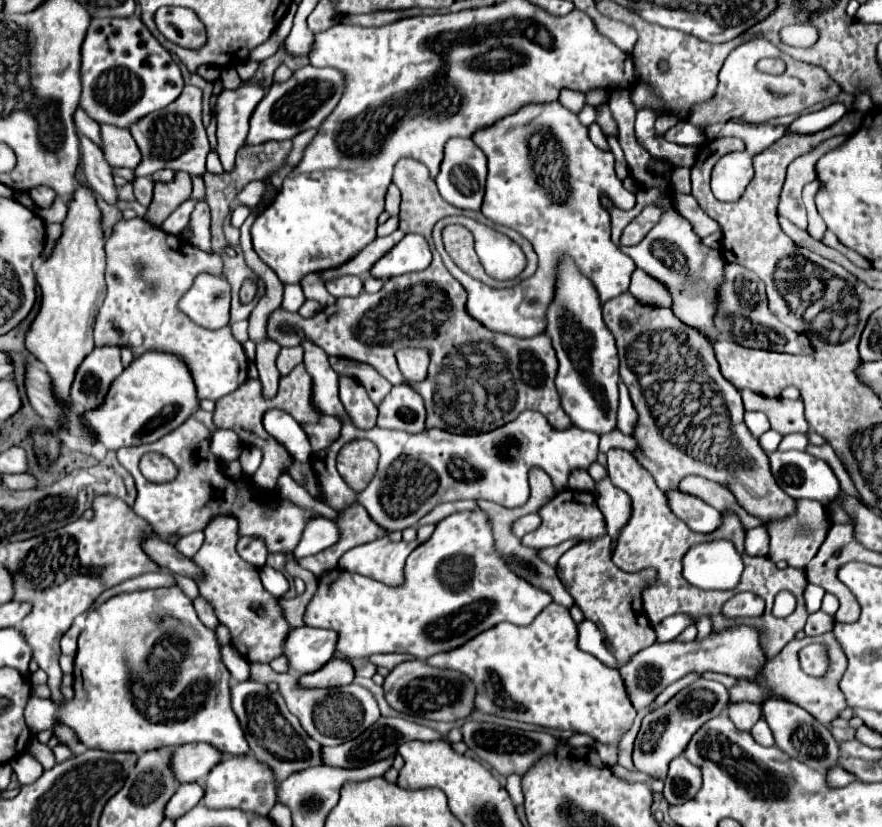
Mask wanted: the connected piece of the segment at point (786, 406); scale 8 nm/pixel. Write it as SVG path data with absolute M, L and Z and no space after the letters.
M743 390L741 396L743 396L745 411L759 410L759 412L765 412L765 416L769 418L771 429L779 432L782 436L808 431L809 426L803 413L801 400L765 398L753 390Z

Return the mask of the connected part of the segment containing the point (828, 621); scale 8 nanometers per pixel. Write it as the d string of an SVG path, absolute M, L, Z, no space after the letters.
M823 610L815 612L809 616L807 624L805 624L805 630L807 630L807 636L819 636L819 634L825 634L833 628L833 618L829 614L825 614Z

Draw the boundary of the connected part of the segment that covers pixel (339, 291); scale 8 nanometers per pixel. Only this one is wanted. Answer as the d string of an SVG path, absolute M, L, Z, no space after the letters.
M341 276L337 280L327 282L327 292L335 298L359 296L363 292L363 280L359 276Z

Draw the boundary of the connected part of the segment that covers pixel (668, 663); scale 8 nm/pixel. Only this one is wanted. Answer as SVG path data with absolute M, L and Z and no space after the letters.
M737 626L731 630L723 630L719 634L711 632L703 642L655 642L653 646L637 652L625 665L619 667L618 671L623 679L629 700L635 710L643 710L655 702L655 698L675 680L683 678L689 672L721 672L729 674L733 678L753 678L757 676L759 668L765 664L765 656L759 648L757 630L749 626Z

